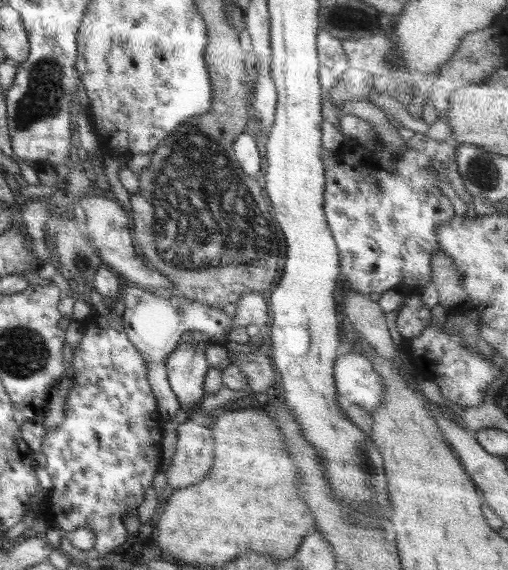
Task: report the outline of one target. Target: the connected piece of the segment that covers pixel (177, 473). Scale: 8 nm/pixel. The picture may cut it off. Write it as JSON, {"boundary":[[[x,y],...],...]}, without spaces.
{"boundary":[[[190,417],[177,427],[176,451],[166,478],[174,491],[198,484],[212,468],[214,440],[199,418]]]}

